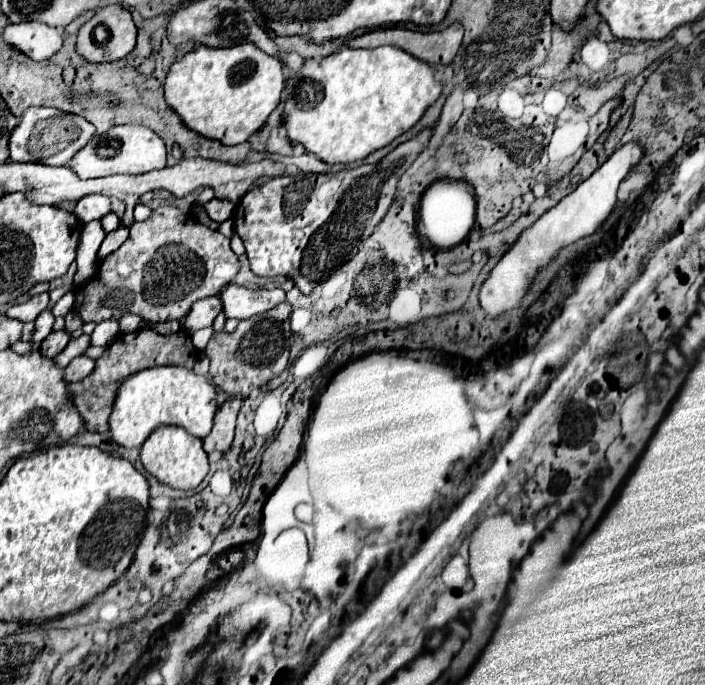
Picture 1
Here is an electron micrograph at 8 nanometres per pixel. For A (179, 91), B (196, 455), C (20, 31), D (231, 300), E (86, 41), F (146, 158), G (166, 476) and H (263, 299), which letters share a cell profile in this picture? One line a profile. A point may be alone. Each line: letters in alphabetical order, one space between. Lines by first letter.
A
B G
C
D H
E
F

